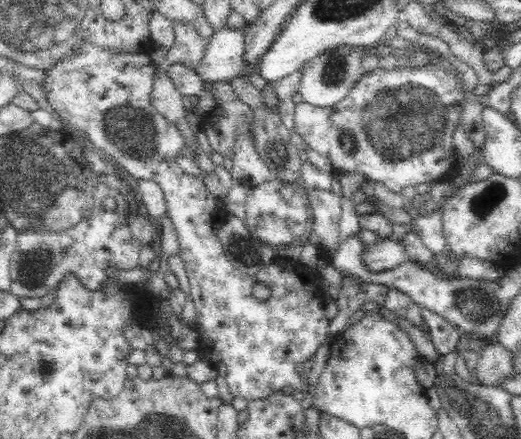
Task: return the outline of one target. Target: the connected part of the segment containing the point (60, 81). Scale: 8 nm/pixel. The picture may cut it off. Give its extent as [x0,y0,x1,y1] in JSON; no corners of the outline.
[42,39,330,402]

